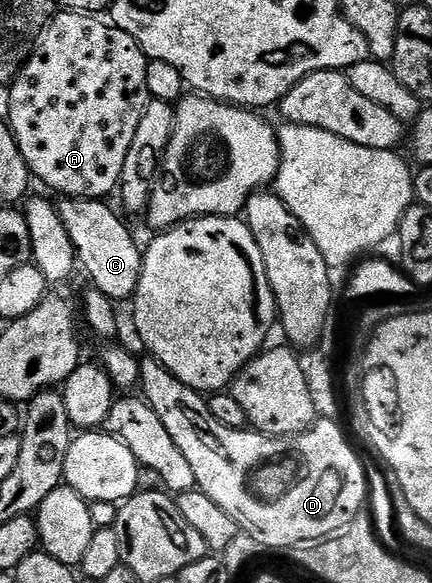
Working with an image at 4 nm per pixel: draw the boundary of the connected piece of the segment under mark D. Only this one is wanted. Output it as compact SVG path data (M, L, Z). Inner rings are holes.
M142 358L140 364L140 394L149 407L155 409L167 433L171 433L171 441L179 445L179 453L187 457L187 465L191 465L191 473L195 473L196 490L207 493L207 497L211 497L211 501L215 501L215 505L219 505L219 509L223 509L244 534L251 536L258 548L270 547L273 551L281 551L284 547L297 549L328 539L330 535L344 531L366 506L365 467L353 452L348 437L341 432L339 422L318 418L303 433L287 437L265 435L252 429L227 429L227 425L219 425L219 421L211 417L211 409L202 392L183 385L183 381L175 378L155 358Z

